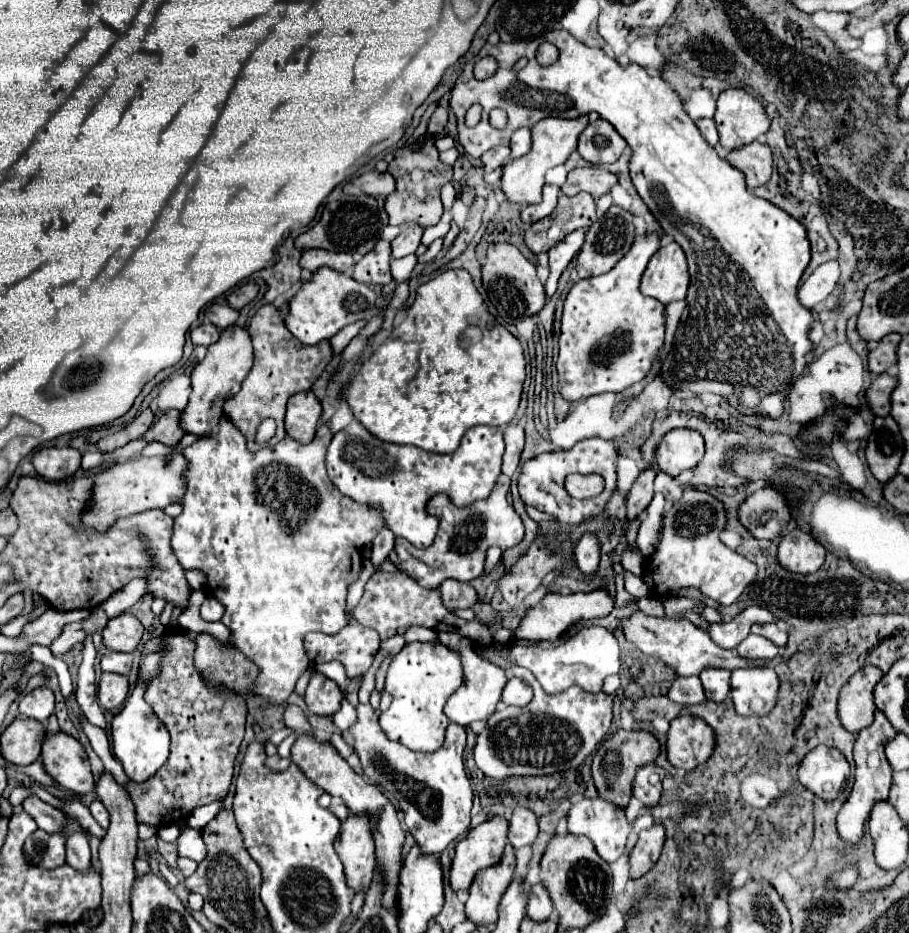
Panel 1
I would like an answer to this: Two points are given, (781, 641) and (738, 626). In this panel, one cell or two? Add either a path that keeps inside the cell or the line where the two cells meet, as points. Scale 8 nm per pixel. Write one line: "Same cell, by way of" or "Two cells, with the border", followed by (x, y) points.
Two cells, with the border (750, 634), (750, 630), (753, 625), (764, 625), (767, 623), (779, 622)

